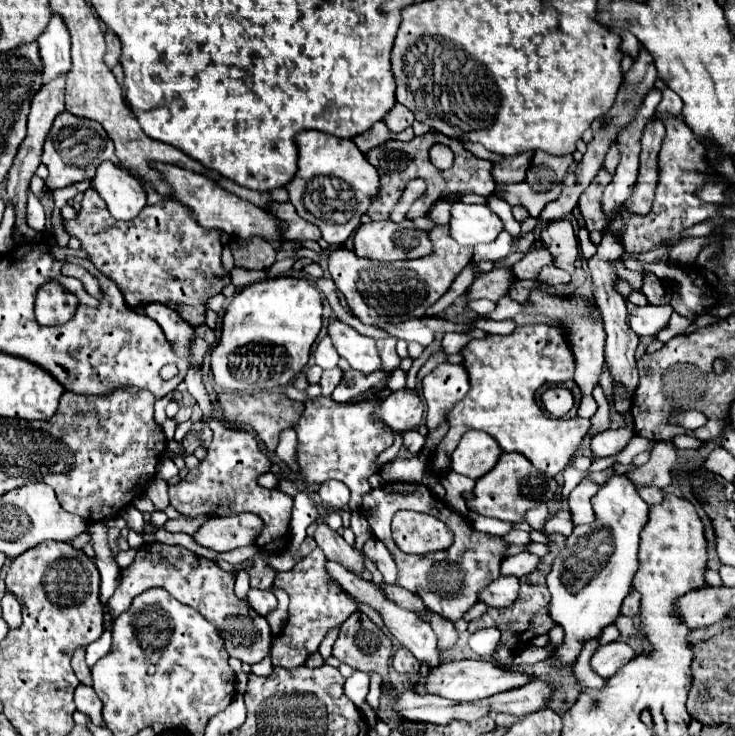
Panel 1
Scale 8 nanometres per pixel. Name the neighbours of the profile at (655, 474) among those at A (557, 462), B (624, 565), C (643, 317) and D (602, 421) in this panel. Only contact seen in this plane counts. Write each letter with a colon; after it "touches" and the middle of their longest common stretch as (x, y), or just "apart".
A: apart
B: touches (631, 481)
C: apart
D: apart

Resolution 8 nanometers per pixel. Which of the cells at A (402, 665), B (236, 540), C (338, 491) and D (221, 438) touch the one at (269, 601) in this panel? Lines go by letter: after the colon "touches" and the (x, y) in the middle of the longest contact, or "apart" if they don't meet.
A: apart
B: apart
C: apart
D: touches (260, 588)

